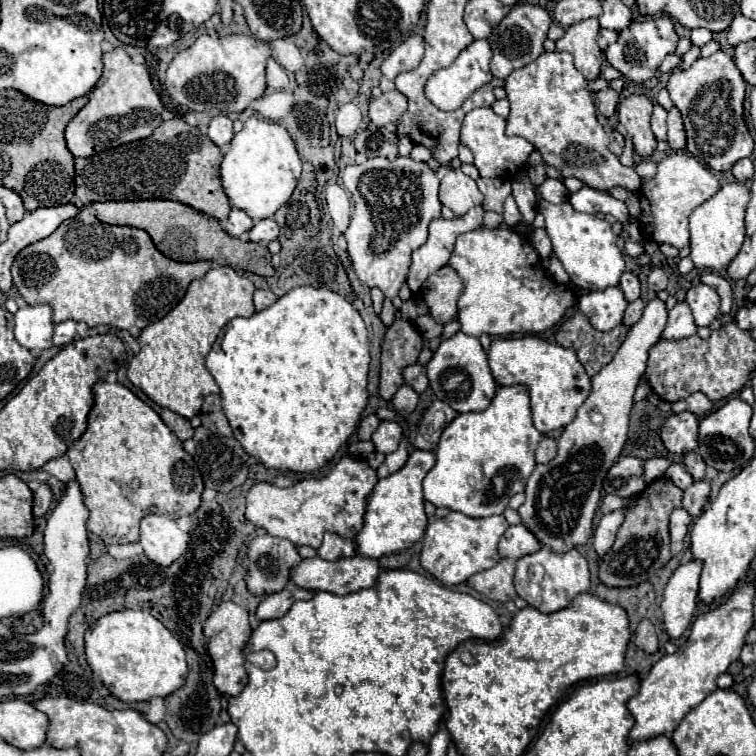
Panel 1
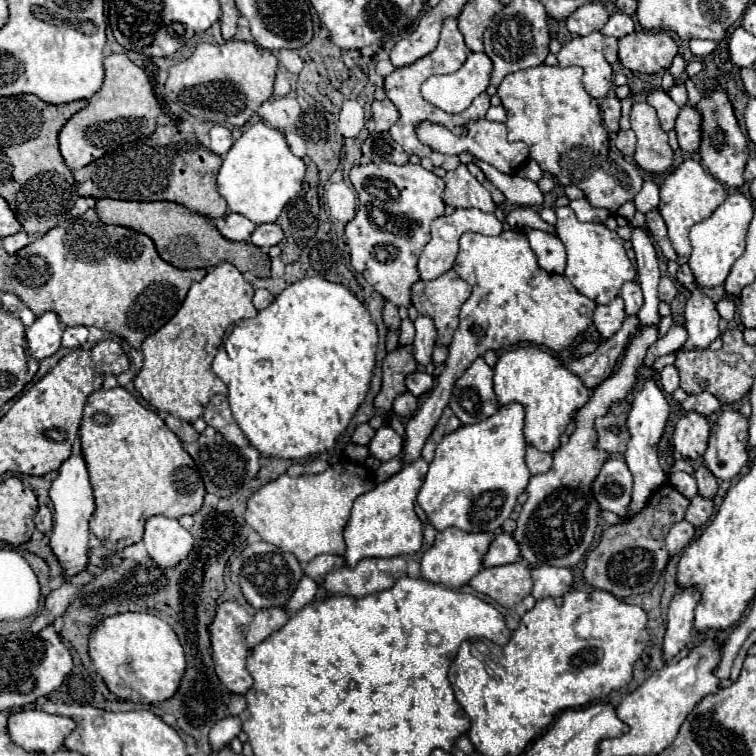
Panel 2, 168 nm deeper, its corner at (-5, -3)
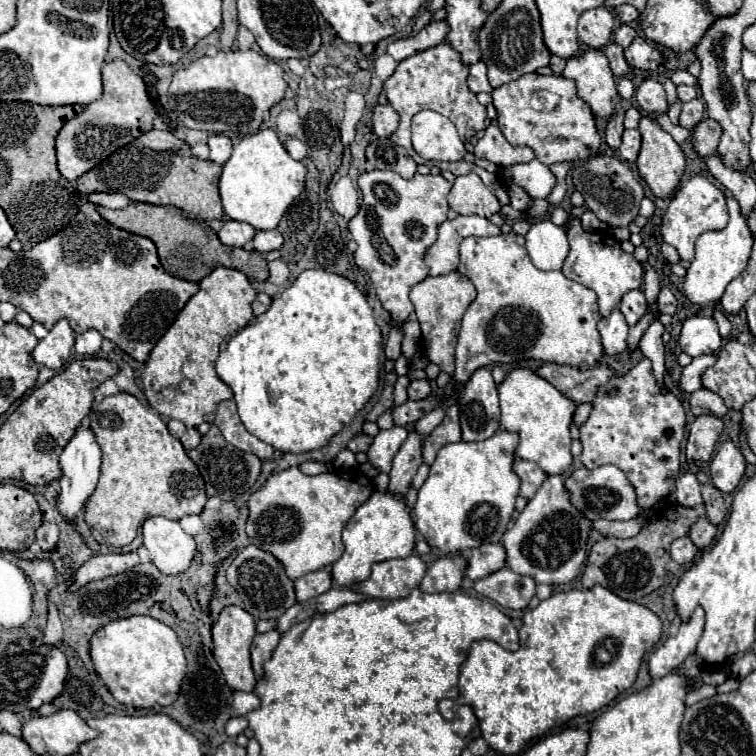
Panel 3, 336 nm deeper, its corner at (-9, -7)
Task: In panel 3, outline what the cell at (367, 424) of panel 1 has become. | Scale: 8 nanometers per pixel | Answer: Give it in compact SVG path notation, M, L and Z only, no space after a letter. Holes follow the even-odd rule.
M359 434L359 436L355 436L353 440L349 440L347 448L349 448L351 452L367 452L369 446L371 446L371 442L373 442L371 436L367 436L367 434Z

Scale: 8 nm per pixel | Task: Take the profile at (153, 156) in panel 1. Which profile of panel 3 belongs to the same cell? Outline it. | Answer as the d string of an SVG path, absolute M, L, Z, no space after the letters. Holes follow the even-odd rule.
M149 130L129 146L117 150L105 164L85 172L77 178L81 194L91 192L121 192L133 202L175 206L183 212L195 214L201 220L221 220L223 206L217 190L221 166L209 160L199 160L191 154L189 146L171 132Z

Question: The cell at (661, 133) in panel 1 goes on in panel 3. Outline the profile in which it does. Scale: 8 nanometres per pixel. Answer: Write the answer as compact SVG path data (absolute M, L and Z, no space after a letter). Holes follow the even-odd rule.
M647 78L635 92L639 108L647 112L667 112L667 94L663 84L655 78Z

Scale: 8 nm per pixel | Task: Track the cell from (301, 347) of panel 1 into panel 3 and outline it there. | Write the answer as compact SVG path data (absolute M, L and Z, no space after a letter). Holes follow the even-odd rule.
M305 270L277 298L271 308L255 316L219 352L217 374L233 390L237 410L245 428L259 440L281 452L309 452L323 448L331 436L369 402L379 384L379 354L383 338L373 310L357 286L333 272Z

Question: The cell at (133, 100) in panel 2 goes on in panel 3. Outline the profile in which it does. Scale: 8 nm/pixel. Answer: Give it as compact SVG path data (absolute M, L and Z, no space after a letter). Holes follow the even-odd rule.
M113 60L103 66L103 96L85 106L85 110L67 124L57 134L55 150L57 150L57 168L65 180L77 180L81 174L95 168L101 160L113 154L117 148L129 144L139 138L143 132L153 128L153 118L157 116L153 102L147 96L147 88L141 76L133 74L133 70L123 60Z

